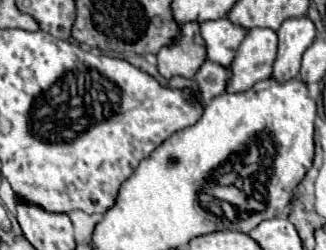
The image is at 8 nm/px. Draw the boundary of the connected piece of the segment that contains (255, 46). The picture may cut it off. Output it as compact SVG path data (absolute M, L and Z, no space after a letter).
M250 29L230 63L226 93L242 93L254 83L268 79L276 55L276 33L270 29Z

